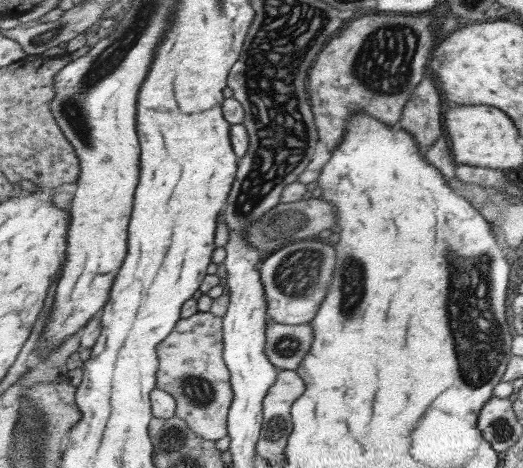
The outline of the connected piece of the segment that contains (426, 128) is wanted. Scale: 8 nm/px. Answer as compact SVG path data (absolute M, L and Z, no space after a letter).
M426 77L417 85L398 126L410 132L418 141L423 154L433 147L442 135L442 97L432 77Z

